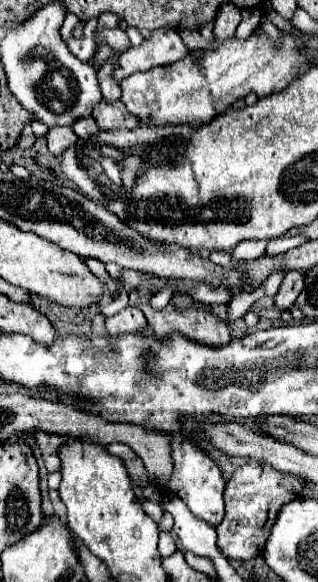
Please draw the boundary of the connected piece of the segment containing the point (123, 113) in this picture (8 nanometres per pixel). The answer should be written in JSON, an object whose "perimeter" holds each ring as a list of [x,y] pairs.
{"perimeter":[[[101,100],[101,104],[93,112],[93,118],[97,120],[101,130],[115,130],[115,128],[131,130],[131,128],[141,126],[139,118],[135,118],[131,112],[127,112],[127,108],[123,106],[121,100],[117,100],[113,104],[107,104]]]}

